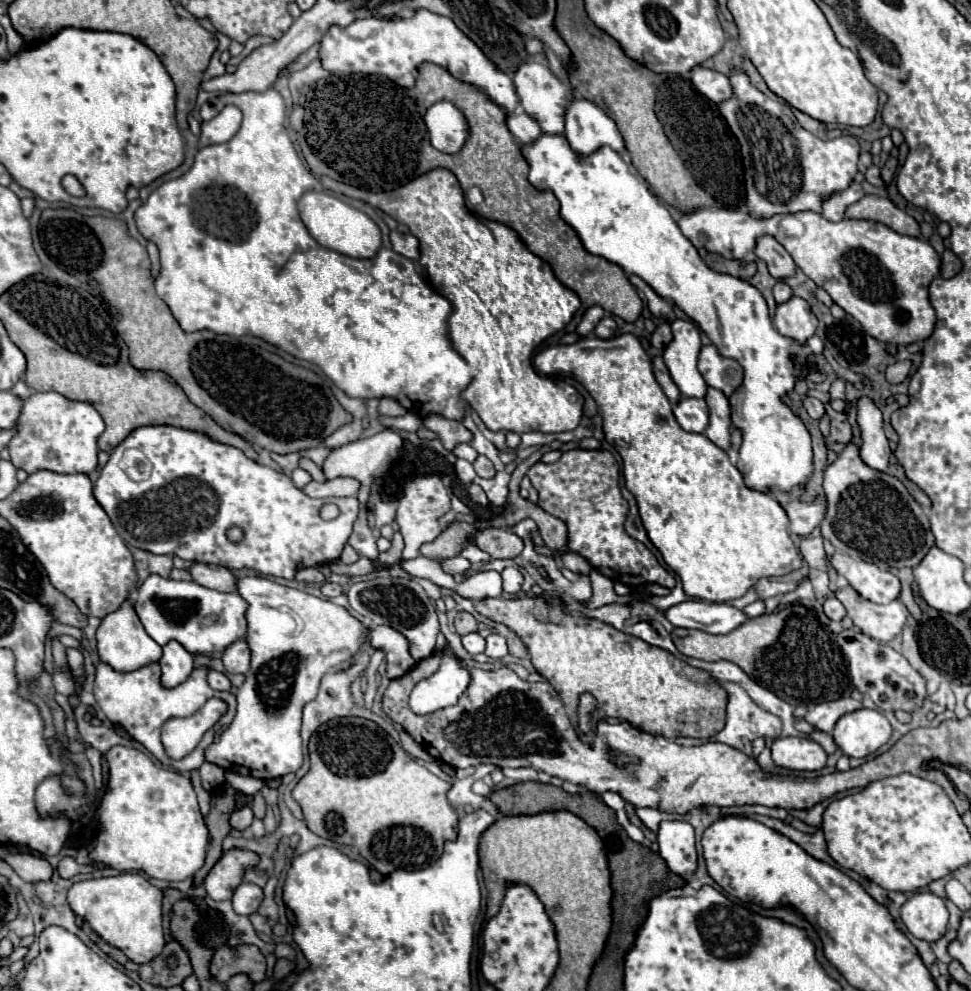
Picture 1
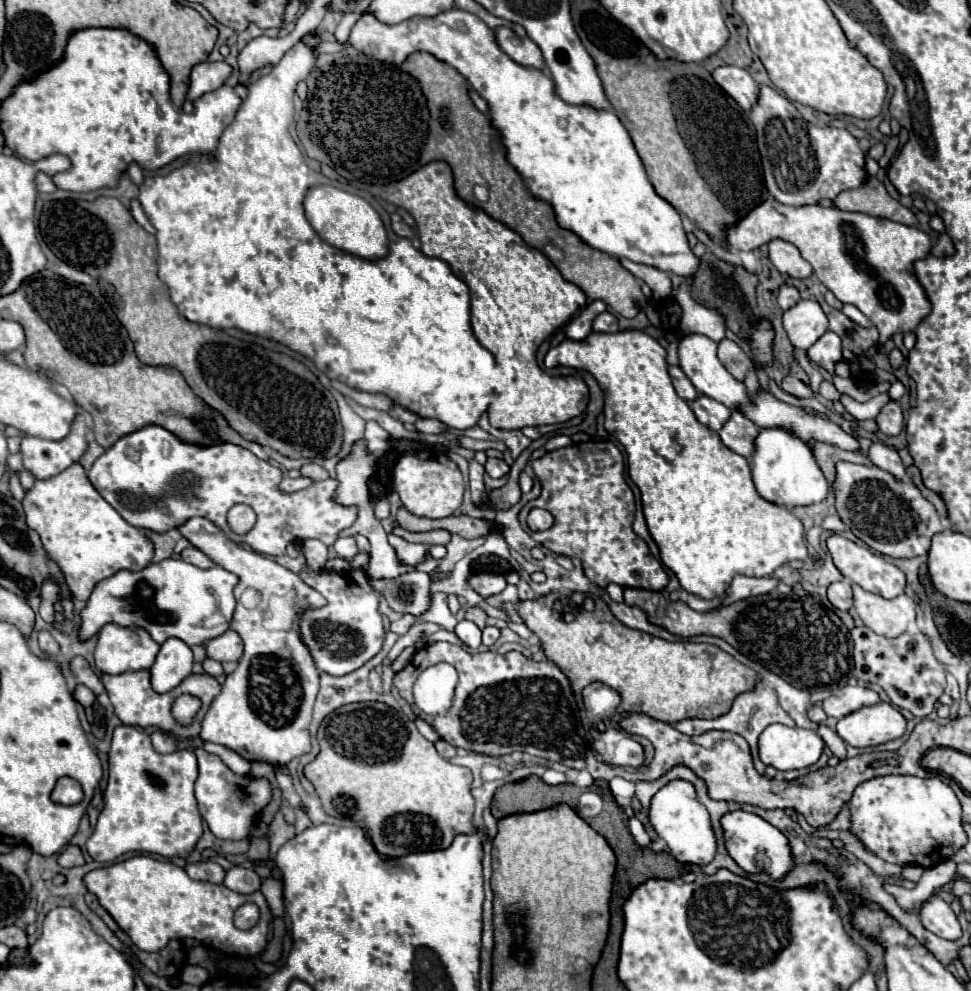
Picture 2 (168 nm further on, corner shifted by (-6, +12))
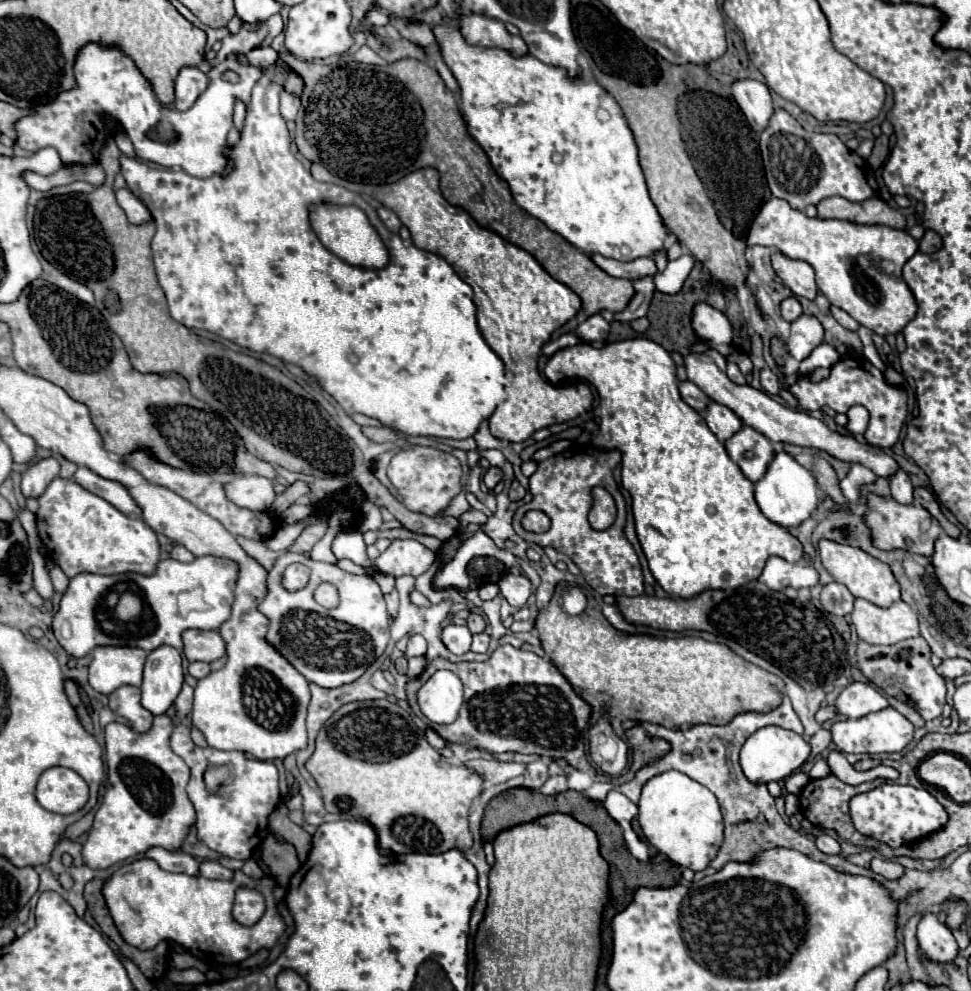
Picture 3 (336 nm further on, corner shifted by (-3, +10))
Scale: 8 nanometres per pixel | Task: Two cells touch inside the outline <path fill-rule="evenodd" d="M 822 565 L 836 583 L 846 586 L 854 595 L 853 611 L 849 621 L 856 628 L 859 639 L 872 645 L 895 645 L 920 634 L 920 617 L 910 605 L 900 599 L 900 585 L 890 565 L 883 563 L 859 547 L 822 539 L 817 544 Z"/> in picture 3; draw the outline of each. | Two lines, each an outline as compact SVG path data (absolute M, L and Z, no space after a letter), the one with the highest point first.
M822 539L817 544L817 551L822 565L832 575L836 583L846 586L854 598L867 599L878 607L887 608L900 599L900 585L890 565L883 563L859 547L849 543L837 543L830 539Z
M855 598L849 621L859 639L872 645L895 645L920 634L920 617L904 601L882 608L867 599Z

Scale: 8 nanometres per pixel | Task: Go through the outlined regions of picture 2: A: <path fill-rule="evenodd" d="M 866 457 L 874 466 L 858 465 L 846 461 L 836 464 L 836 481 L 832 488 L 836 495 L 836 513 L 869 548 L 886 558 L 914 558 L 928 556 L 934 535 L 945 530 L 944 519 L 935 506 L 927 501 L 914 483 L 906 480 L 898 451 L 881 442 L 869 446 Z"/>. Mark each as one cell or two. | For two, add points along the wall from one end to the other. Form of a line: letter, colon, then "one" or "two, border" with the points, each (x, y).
A: two, border (874, 466), (876, 465), (886, 470), (898, 480), (904, 479)

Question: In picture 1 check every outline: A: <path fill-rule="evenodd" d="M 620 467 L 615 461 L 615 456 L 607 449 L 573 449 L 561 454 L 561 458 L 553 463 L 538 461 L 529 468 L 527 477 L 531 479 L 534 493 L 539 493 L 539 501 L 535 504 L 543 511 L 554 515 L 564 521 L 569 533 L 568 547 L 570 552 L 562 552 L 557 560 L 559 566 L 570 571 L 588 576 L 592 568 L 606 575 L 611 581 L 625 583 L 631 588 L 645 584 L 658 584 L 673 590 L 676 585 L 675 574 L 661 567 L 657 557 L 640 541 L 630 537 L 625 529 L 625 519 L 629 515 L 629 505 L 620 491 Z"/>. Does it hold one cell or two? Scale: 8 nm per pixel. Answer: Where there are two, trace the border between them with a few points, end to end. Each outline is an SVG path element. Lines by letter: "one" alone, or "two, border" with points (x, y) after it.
A: two, border (570, 552), (580, 554), (592, 567)

